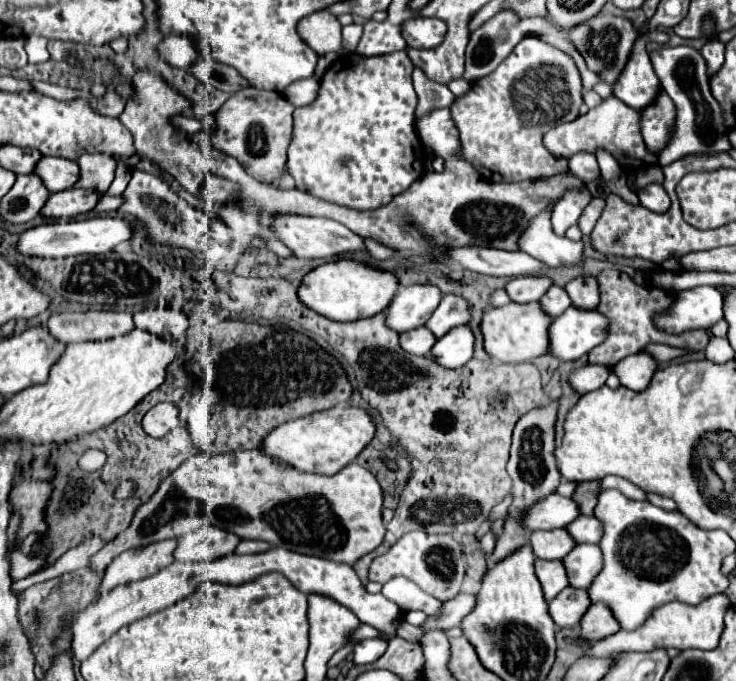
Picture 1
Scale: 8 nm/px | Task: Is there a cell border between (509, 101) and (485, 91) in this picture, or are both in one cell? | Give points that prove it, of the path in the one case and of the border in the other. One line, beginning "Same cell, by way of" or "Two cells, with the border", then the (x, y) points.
Same cell, by way of (498, 99), (490, 91)

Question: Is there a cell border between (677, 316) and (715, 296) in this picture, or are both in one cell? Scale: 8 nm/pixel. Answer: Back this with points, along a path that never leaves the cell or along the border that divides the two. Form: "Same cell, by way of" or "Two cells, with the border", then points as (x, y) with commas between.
Same cell, by way of (696, 311)

